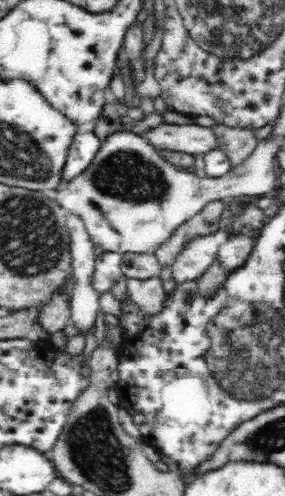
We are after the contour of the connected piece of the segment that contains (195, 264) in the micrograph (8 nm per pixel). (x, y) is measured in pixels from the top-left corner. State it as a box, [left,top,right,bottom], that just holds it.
[172,233,224,284]

